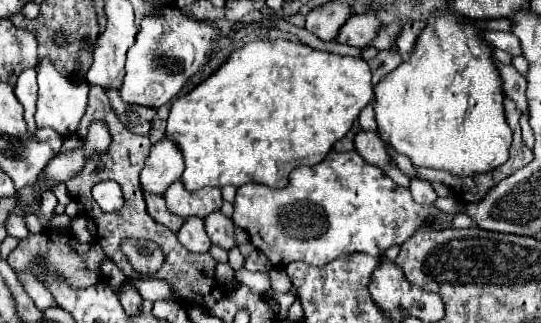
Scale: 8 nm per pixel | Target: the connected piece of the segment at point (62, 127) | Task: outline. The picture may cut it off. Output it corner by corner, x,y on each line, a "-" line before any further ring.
43,60
37,70
37,82
39,82
39,100
37,100
37,112
35,122
37,126
49,126
61,136
69,136
77,132
77,126
85,114
87,98
89,98
89,84
73,84
71,80
63,78
49,60

